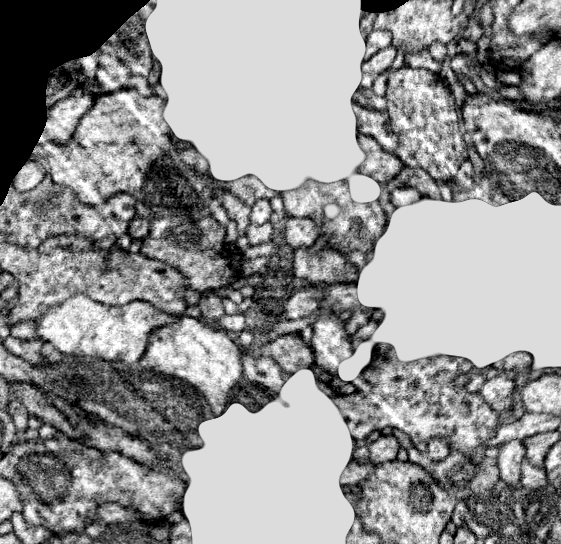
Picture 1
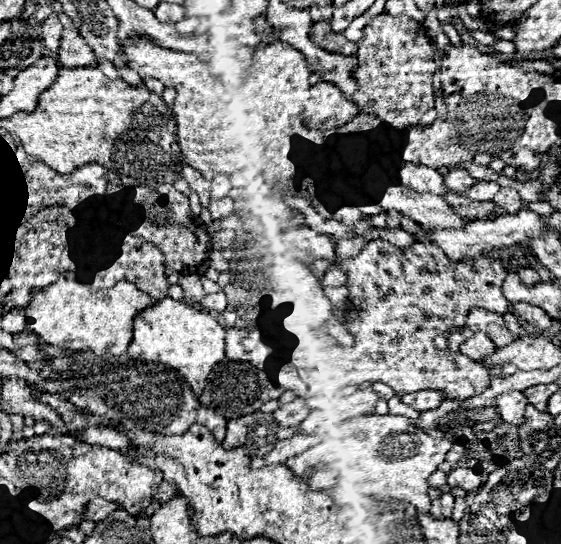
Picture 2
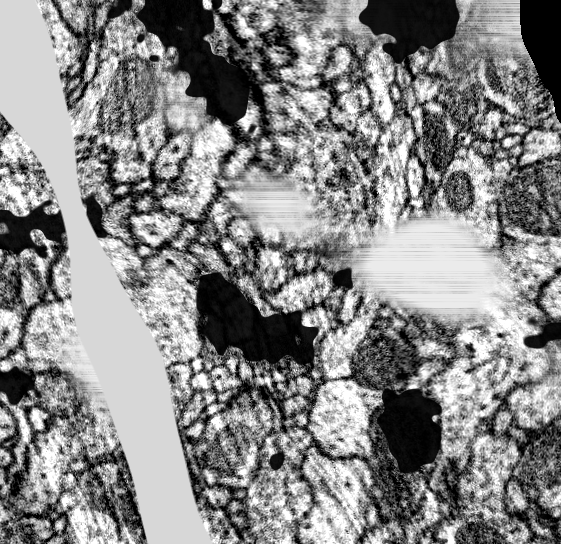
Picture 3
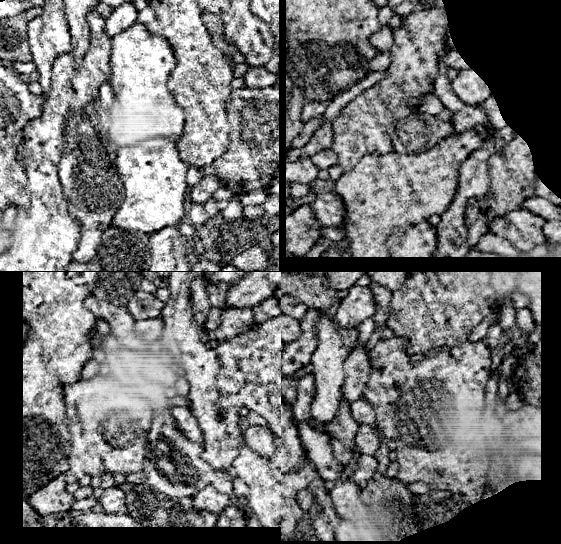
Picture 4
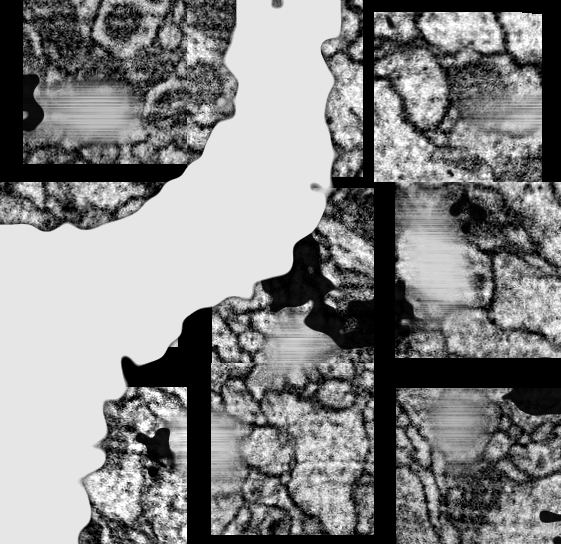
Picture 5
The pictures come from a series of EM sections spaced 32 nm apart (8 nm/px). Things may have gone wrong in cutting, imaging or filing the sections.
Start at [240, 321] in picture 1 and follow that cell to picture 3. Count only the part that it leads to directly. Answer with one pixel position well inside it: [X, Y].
[304, 384]

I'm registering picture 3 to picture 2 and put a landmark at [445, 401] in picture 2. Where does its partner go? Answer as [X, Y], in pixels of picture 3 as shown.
[419, 154]

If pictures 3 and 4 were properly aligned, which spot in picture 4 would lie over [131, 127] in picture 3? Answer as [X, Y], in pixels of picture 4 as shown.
[404, 391]

